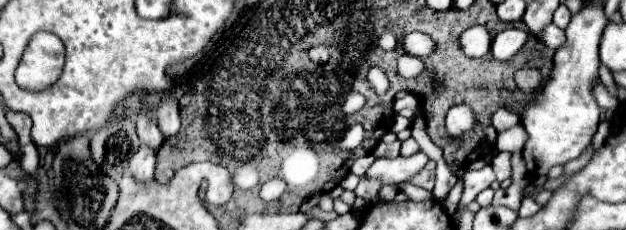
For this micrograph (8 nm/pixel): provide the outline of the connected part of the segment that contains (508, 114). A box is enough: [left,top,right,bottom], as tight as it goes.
[492,108,520,132]

